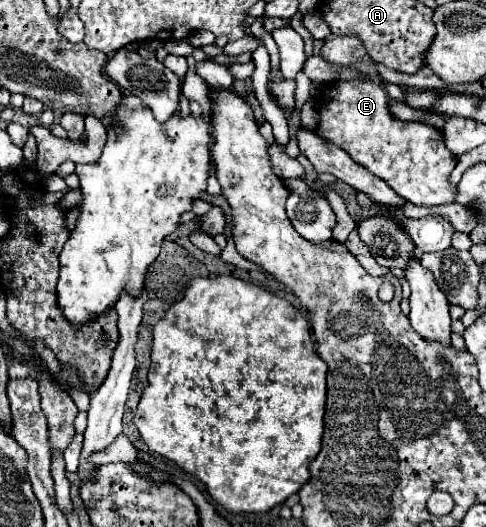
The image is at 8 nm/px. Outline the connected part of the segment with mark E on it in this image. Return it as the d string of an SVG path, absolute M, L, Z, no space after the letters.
M328 35L324 39L322 49L320 49L320 57L326 59L328 63L332 63L332 65L338 65L338 67L356 67L362 73L362 77L348 79L348 81L338 79L338 81L332 81L332 83L324 83L320 87L320 93L314 97L318 117L320 117L316 133L322 139L326 139L326 141L334 143L336 147L344 149L356 163L364 165L370 173L384 179L408 203L422 205L422 207L454 203L456 195L458 195L458 189L456 189L456 185L450 183L450 173L456 167L456 155L452 155L444 147L444 135L438 129L434 129L426 123L400 121L390 113L390 95L386 91L384 79L376 71L376 63L368 57L368 51L366 51L364 43L360 43L360 39L356 35Z

